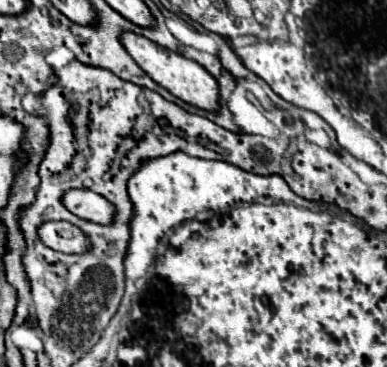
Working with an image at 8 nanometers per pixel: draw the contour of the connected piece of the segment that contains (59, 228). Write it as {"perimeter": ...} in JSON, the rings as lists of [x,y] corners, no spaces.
{"perimeter":[[[68,221],[44,223],[38,229],[38,237],[42,239],[44,245],[48,245],[54,251],[62,251],[62,253],[86,253],[86,251],[90,251],[88,235],[80,227],[76,227]]]}

